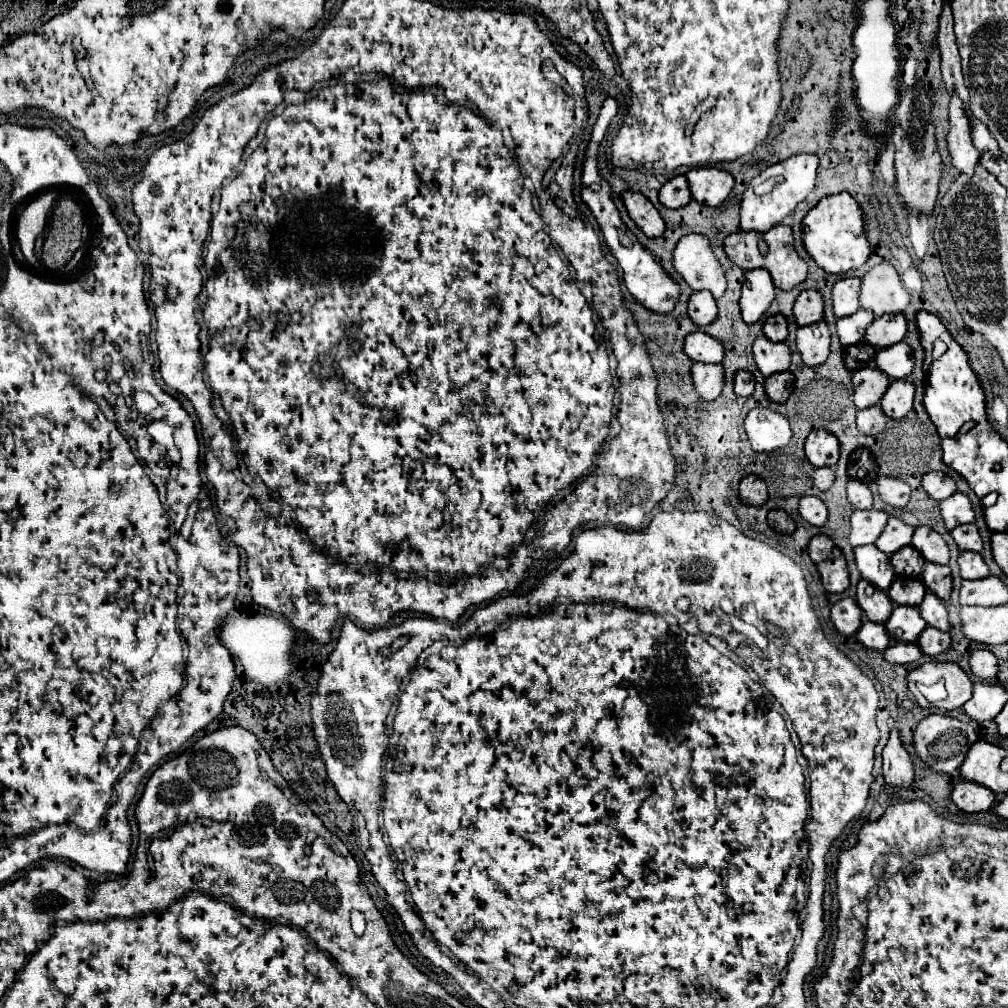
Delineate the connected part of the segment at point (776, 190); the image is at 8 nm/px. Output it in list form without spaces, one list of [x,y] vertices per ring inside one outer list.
[[[796,154],[796,156],[788,158],[788,160],[782,160],[778,164],[772,164],[768,170],[764,170],[760,176],[784,176],[784,180],[778,182],[764,196],[756,196],[754,190],[752,190],[752,186],[744,192],[742,206],[740,206],[740,230],[746,230],[746,232],[748,230],[766,232],[772,226],[780,224],[814,190],[816,168],[818,168],[818,156],[816,154]]]

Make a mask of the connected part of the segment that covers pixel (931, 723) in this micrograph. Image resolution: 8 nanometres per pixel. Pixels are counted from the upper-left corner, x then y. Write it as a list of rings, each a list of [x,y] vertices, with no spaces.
[[[932,714],[924,718],[916,730],[914,730],[914,742],[916,742],[916,754],[936,772],[948,772],[954,774],[960,770],[960,764],[964,762],[964,756],[968,754],[968,748],[980,740],[978,730],[970,722],[962,722],[952,716],[944,714]]]

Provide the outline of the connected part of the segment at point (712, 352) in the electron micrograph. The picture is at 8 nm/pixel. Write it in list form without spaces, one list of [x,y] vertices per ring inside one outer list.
[[[700,330],[686,336],[684,350],[694,362],[716,364],[724,360],[724,346],[720,346],[720,342],[714,336],[708,336],[706,332]]]

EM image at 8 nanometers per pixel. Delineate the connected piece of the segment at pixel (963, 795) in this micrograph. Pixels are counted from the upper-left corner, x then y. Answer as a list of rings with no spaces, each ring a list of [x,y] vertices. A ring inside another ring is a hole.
[[[960,780],[954,786],[952,800],[964,812],[984,812],[996,804],[996,794],[978,784],[968,784],[968,780]]]

